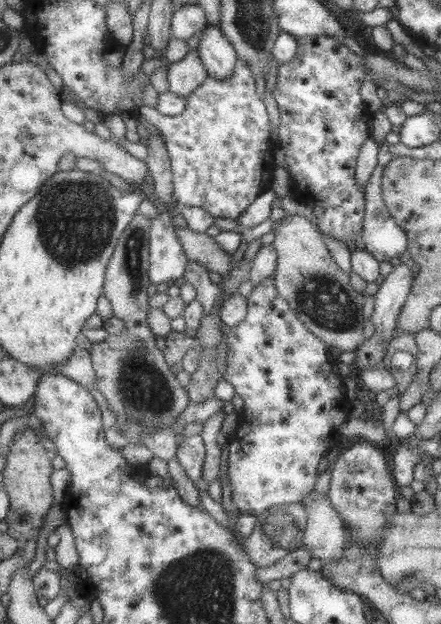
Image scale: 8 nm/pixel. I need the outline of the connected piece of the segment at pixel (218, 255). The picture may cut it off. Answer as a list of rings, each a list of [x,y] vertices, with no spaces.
[[[191,228],[176,229],[187,251],[190,261],[199,261],[209,271],[218,273],[221,276],[229,275],[233,255],[229,255],[215,237],[209,237],[207,233],[199,233]]]

